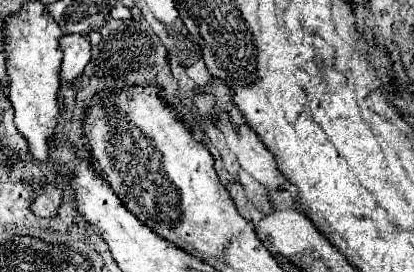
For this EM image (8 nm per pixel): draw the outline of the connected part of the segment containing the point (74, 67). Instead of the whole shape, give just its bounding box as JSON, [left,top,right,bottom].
[59,34,91,84]

